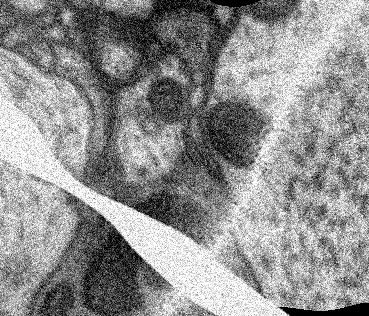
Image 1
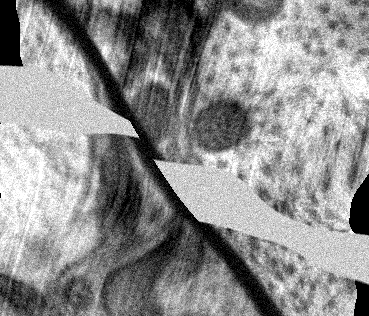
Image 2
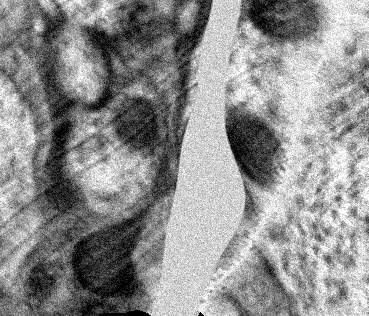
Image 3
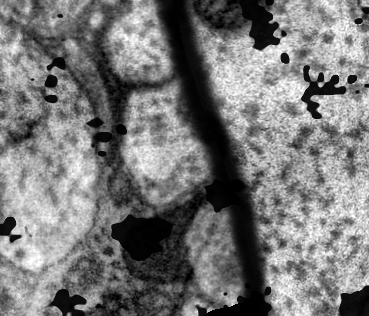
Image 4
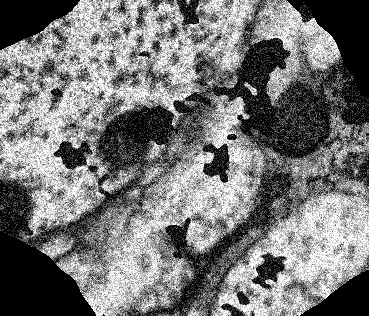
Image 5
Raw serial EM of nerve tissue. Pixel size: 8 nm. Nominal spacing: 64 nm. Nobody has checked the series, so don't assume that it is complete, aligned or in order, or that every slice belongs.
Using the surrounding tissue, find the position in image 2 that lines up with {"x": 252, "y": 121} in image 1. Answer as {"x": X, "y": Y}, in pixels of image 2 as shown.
{"x": 235, "y": 113}

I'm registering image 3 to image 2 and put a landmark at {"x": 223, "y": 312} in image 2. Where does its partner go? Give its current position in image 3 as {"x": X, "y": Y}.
{"x": 242, "y": 292}

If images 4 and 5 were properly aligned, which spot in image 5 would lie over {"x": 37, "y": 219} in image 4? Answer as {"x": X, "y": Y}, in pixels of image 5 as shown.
{"x": 341, "y": 234}

